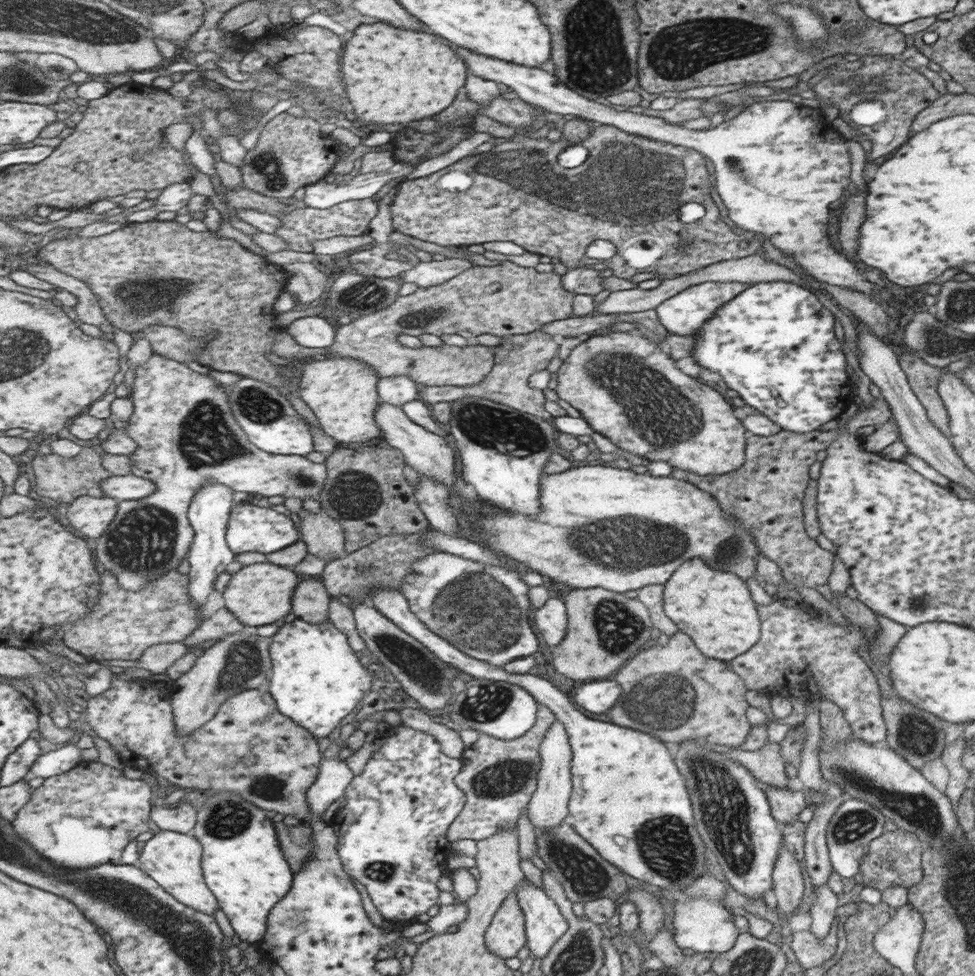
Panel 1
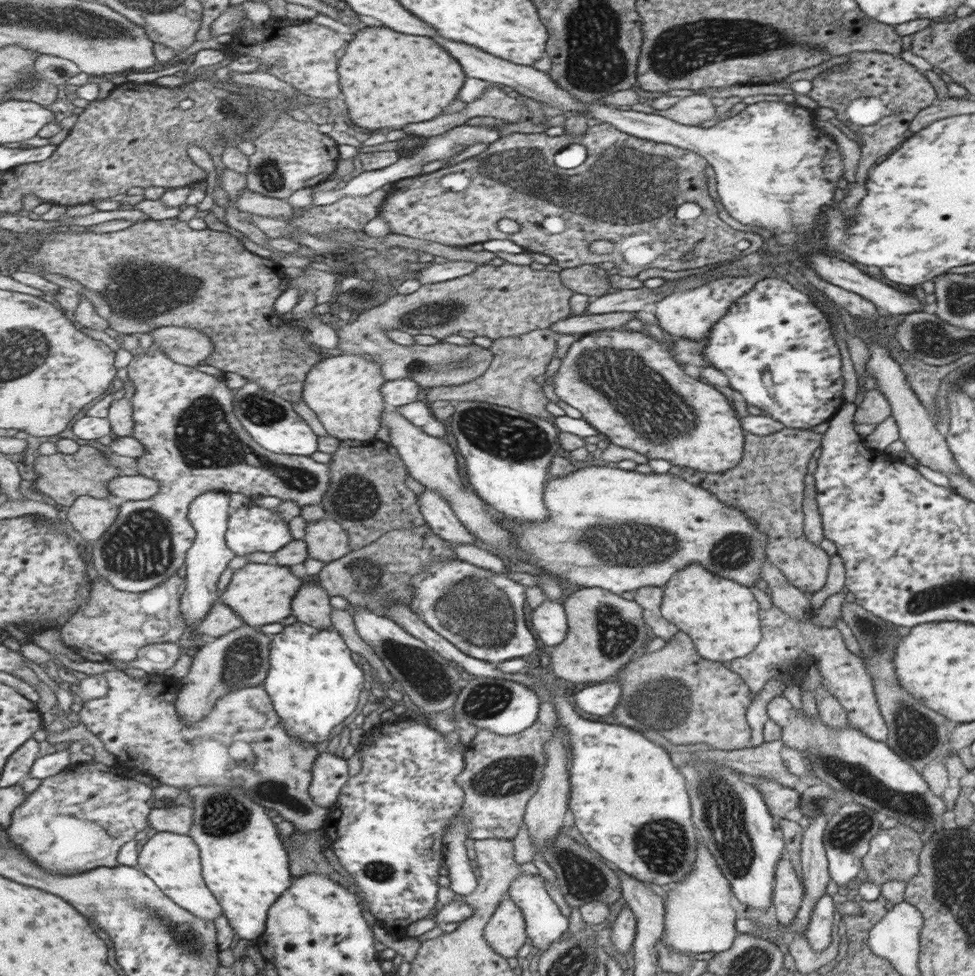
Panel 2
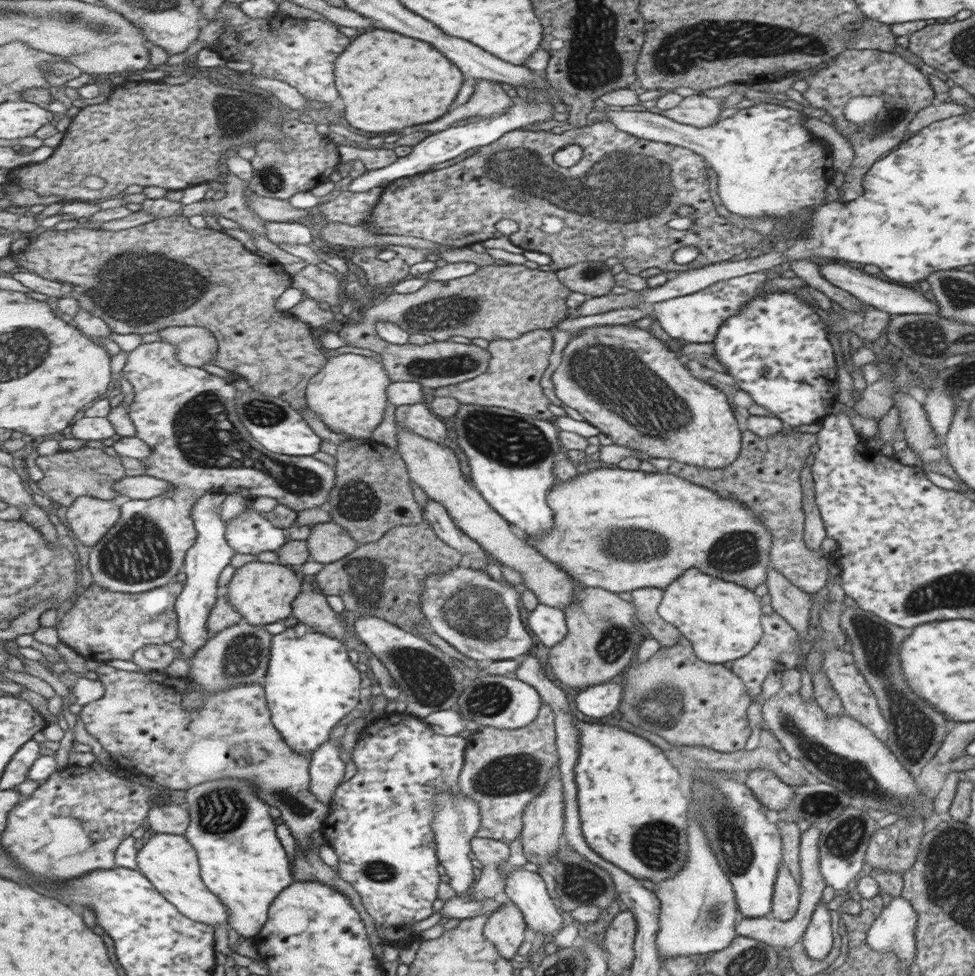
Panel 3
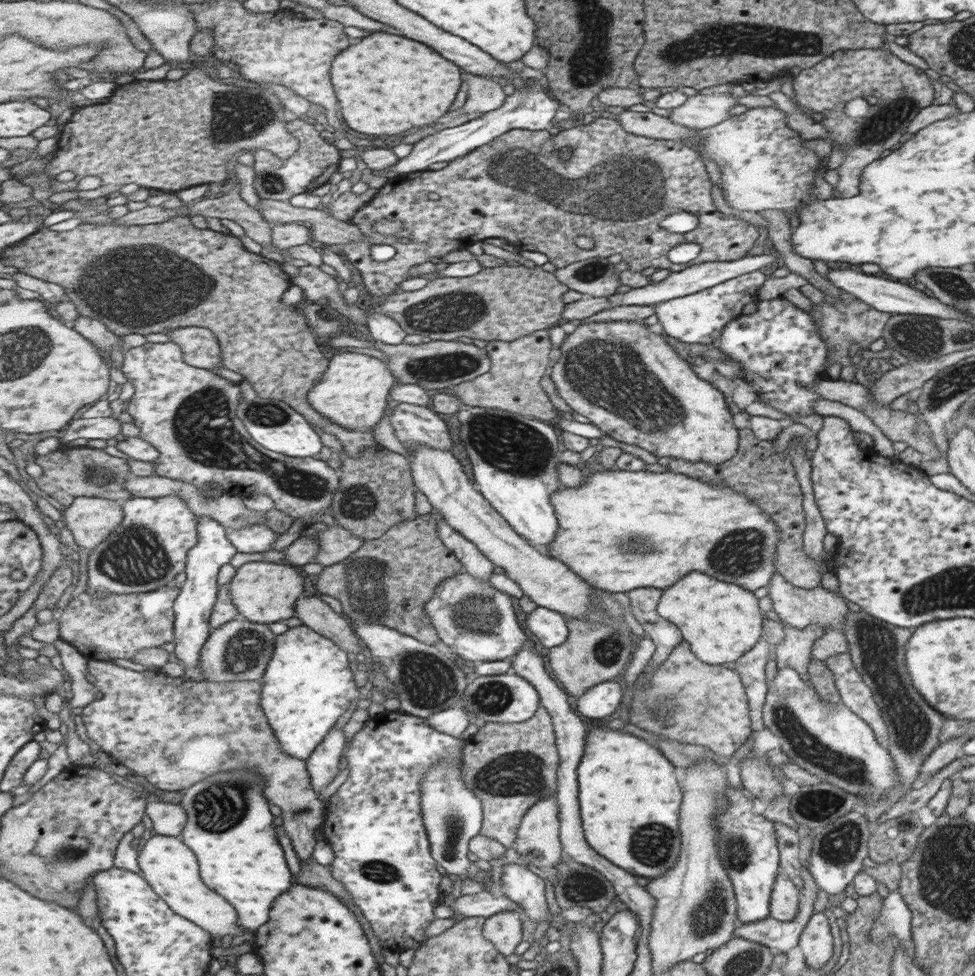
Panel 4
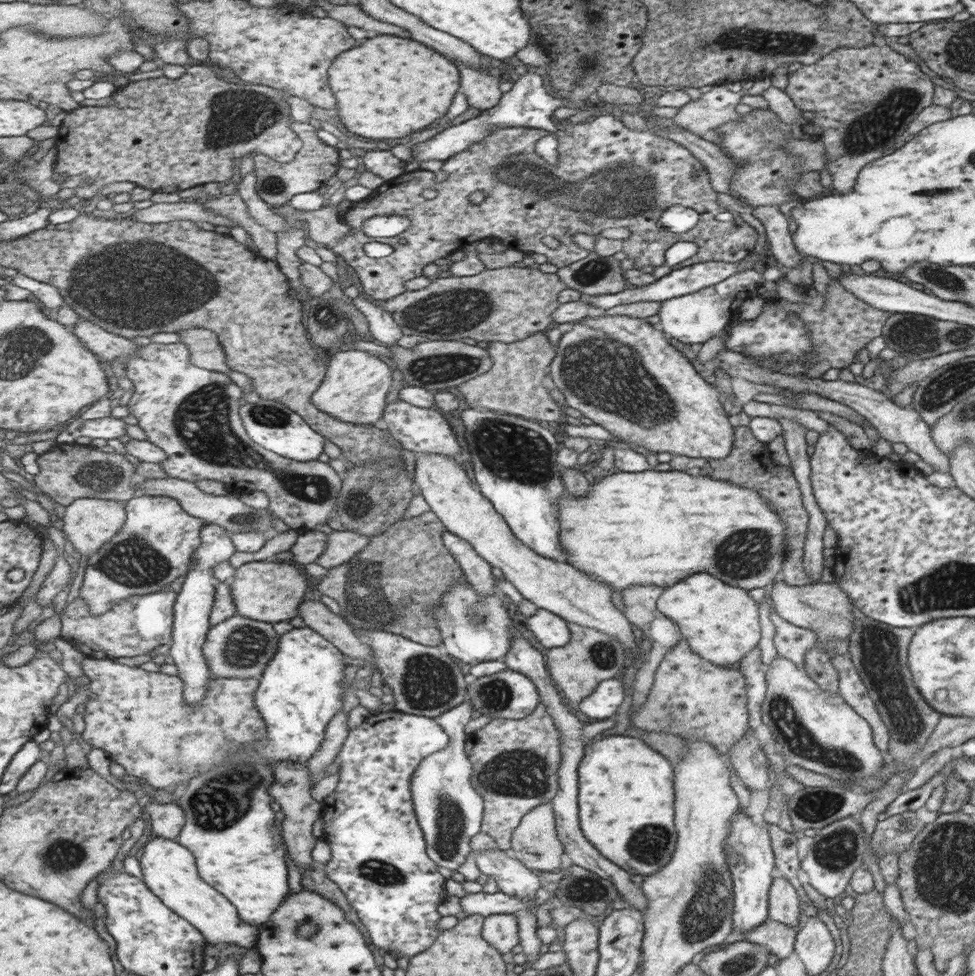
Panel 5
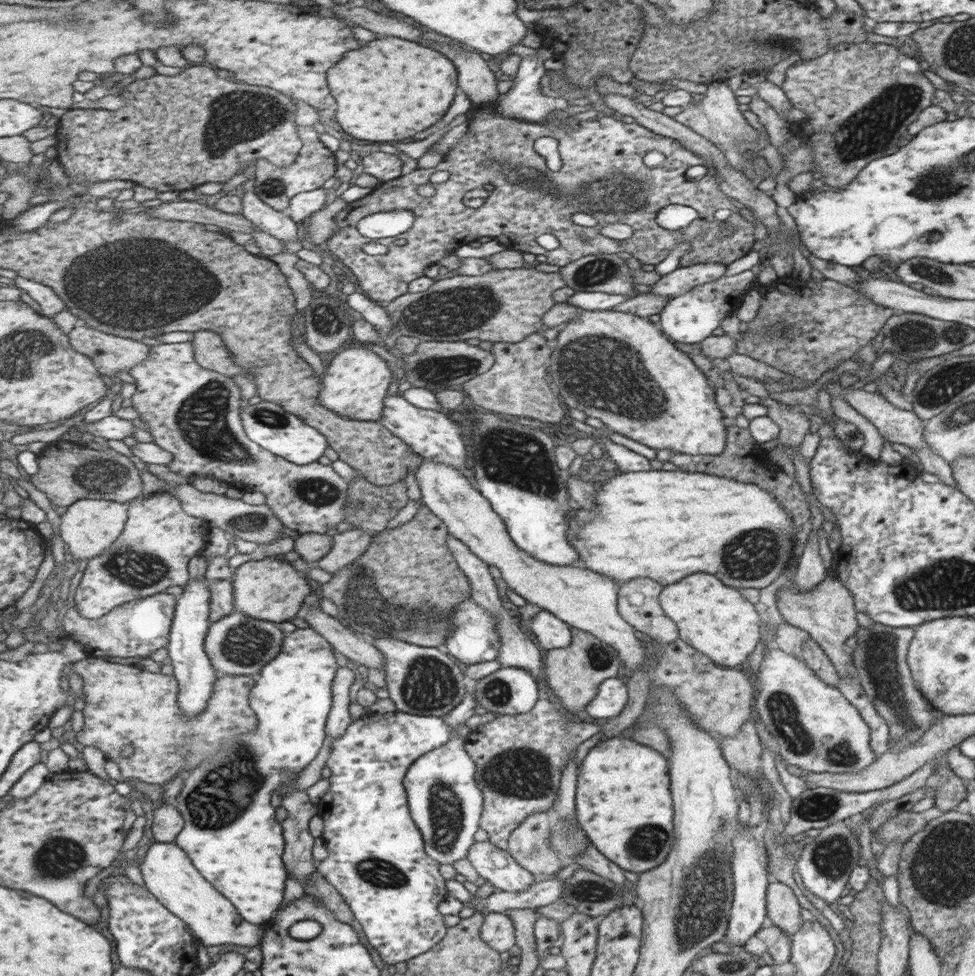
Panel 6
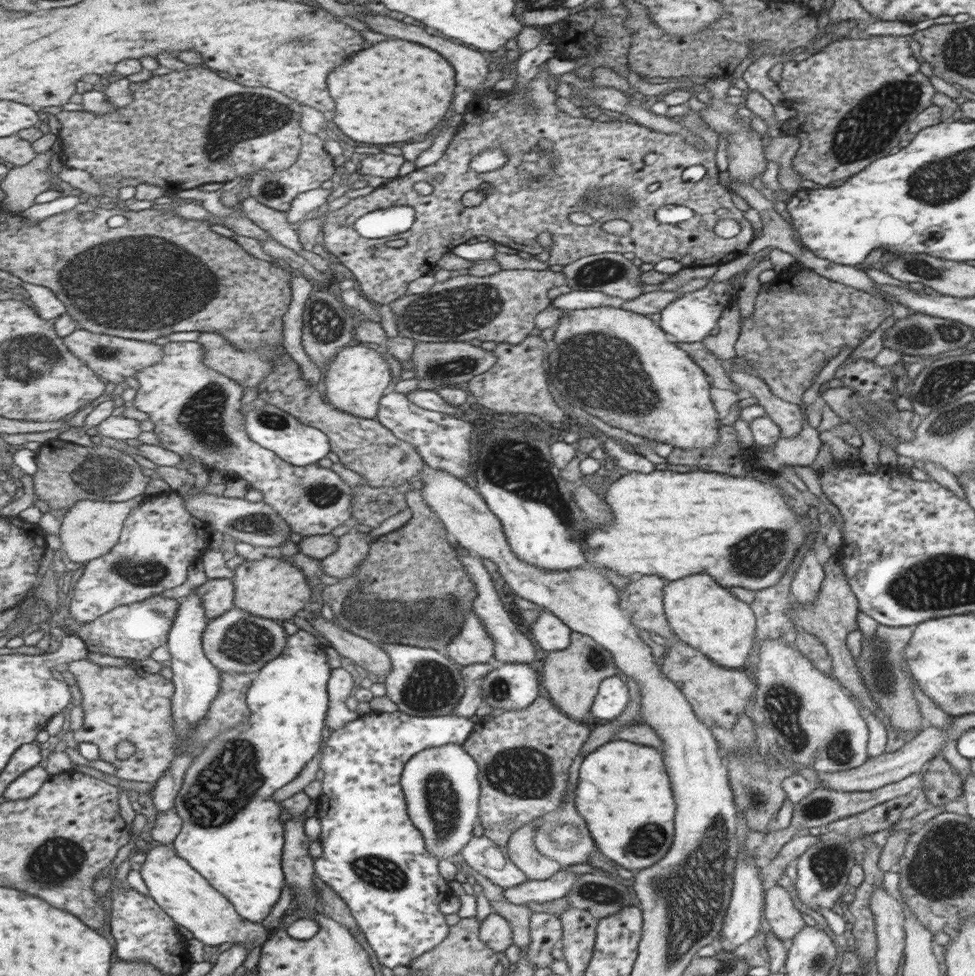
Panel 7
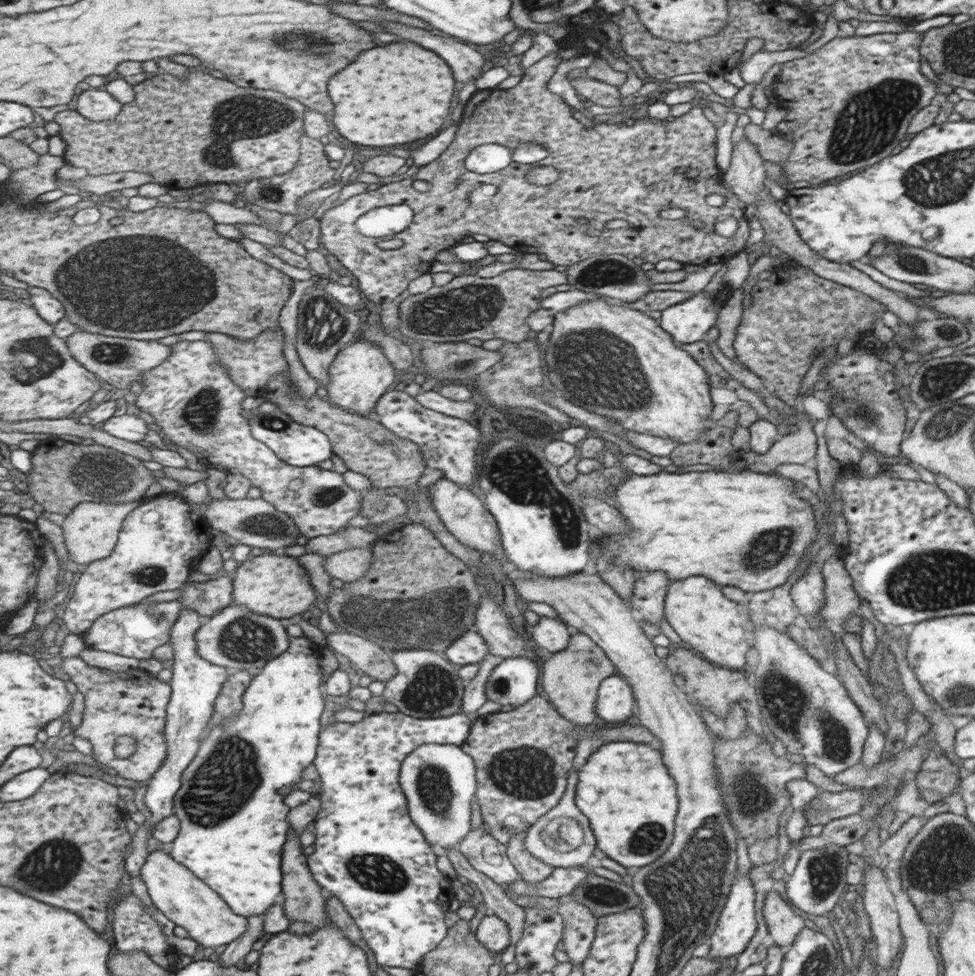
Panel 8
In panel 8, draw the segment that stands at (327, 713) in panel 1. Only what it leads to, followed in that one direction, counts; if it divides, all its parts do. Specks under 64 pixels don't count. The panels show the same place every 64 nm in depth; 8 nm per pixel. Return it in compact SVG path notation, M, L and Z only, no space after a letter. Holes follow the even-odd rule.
M303 635L293 637L289 650L283 656L269 661L254 673L252 684L244 694L241 713L208 729L209 738L203 740L197 760L193 760L185 770L181 777L182 787L175 795L174 816L181 820L182 826L176 841L172 843L172 858L205 884L213 886L213 890L217 890L217 894L221 894L221 898L225 898L237 914L247 918L263 915L269 906L277 904L275 900L284 888L281 886L281 856L284 856L283 844L287 842L285 834L291 830L287 820L291 808L281 796L281 790L295 786L303 778L305 768L314 764L320 750L321 716L325 703L328 704L319 665L320 655L320 646L309 638ZM211 784L217 784L217 804L213 802Z

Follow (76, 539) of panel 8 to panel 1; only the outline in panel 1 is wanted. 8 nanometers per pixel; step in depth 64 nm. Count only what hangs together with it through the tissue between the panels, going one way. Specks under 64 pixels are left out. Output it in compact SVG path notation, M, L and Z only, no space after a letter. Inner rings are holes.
M80 496L69 504L66 516L76 533L98 539L115 520L119 503L113 497Z

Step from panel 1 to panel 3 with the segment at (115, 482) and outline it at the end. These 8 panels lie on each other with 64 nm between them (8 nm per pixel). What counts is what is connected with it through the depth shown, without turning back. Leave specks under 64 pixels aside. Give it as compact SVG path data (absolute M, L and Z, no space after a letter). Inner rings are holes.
M134 475L121 478L121 481L116 483L116 488L119 494L128 496L130 499L147 500L169 493L171 483L149 475Z

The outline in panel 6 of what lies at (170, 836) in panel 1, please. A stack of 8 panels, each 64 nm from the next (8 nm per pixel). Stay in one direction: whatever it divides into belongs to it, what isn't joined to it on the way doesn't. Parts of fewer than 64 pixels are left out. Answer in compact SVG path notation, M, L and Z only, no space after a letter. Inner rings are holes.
M155 842L146 848L146 856L140 867L146 882L146 887L151 894L157 897L173 914L176 914L187 922L187 926L191 928L196 938L203 946L219 946L219 945L239 945L243 947L255 947L261 945L265 937L265 927L263 925L253 924L245 918L241 918L241 913L217 890L213 888L211 882L207 882L201 872L193 865L189 854L176 843L159 843Z

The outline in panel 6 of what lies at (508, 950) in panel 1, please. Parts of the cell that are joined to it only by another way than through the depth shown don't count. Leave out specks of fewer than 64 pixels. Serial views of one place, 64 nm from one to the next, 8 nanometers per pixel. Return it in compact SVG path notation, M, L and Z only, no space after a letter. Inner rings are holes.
M488 913L483 917L480 938L497 952L509 950L513 946L513 926L509 916L503 913Z

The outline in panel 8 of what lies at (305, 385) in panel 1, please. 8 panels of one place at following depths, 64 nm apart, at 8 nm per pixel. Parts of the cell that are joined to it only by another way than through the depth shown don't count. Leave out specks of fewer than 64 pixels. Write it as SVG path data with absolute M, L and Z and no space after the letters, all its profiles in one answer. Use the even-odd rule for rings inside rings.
M359 342L346 347L336 358L331 366L329 375L331 375L331 383L328 385L328 395L326 399L333 405L345 410L353 410L357 415L363 417L372 417L375 411L376 403L384 396L387 386L395 380L395 372L393 368L389 366L387 358L381 354L381 348L371 344L371 342Z

